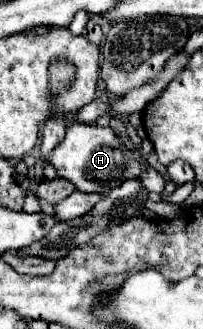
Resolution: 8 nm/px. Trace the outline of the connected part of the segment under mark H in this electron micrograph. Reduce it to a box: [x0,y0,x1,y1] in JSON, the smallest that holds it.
[48,124,140,194]

